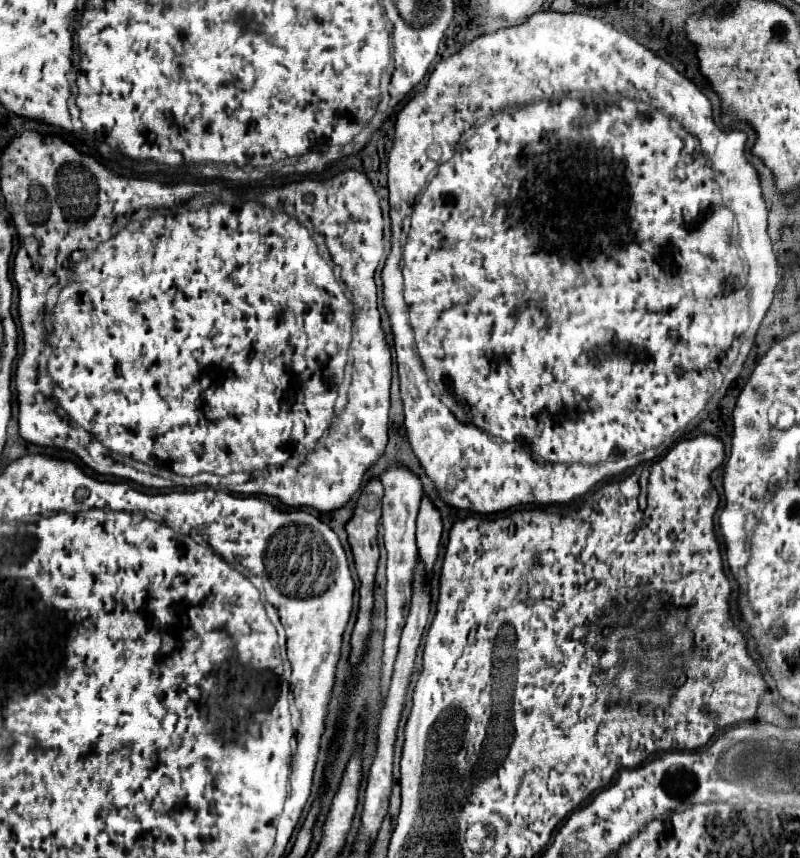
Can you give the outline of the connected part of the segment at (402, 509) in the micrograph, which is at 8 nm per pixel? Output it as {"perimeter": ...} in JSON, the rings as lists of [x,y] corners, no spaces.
{"perimeter":[[[392,466],[382,474],[382,486],[384,486],[384,514],[382,514],[382,526],[384,526],[384,544],[388,550],[388,568],[386,568],[386,632],[384,632],[384,654],[382,654],[382,676],[380,676],[380,690],[382,698],[388,694],[390,678],[394,672],[394,662],[398,654],[398,642],[404,628],[404,622],[408,618],[410,600],[412,600],[412,582],[414,582],[414,568],[416,568],[416,516],[422,502],[422,484],[418,476],[414,476],[404,466]]]}

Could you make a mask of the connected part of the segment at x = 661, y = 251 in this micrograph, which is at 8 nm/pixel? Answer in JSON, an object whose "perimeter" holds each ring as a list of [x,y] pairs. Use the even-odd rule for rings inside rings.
{"perimeter":[[[548,10],[548,12],[536,12],[536,14],[532,14],[532,18],[528,18],[528,20],[526,20],[526,22],[524,22],[524,24],[518,24],[518,26],[510,26],[510,28],[502,28],[502,30],[496,30],[496,32],[492,32],[492,34],[484,34],[484,36],[478,36],[478,38],[474,38],[474,40],[472,40],[472,42],[470,42],[470,44],[466,44],[466,46],[464,46],[464,48],[462,48],[462,50],[460,50],[460,52],[456,52],[456,54],[452,54],[452,56],[450,56],[450,58],[446,58],[446,60],[442,60],[442,62],[438,62],[438,66],[436,66],[436,68],[434,68],[434,72],[432,72],[432,74],[430,74],[430,78],[428,78],[428,84],[426,84],[426,86],[424,86],[424,88],[420,88],[420,90],[418,90],[418,94],[416,94],[416,96],[414,96],[414,98],[410,98],[410,102],[408,102],[408,104],[406,104],[406,106],[404,106],[404,108],[402,108],[402,110],[400,110],[400,112],[398,112],[398,116],[396,116],[396,126],[394,126],[394,140],[392,140],[392,150],[390,150],[390,156],[388,156],[388,192],[390,192],[390,194],[388,194],[388,204],[390,204],[390,220],[392,220],[392,222],[390,222],[390,226],[392,226],[392,250],[390,250],[390,256],[388,256],[388,260],[386,260],[386,264],[384,264],[384,268],[382,268],[382,272],[384,272],[384,270],[386,270],[386,274],[384,274],[384,276],[382,276],[382,302],[384,302],[384,308],[386,308],[386,312],[388,312],[388,318],[390,318],[390,326],[392,326],[392,336],[394,336],[394,350],[396,350],[396,364],[398,364],[398,374],[400,374],[400,396],[402,396],[402,404],[404,404],[404,428],[406,428],[406,438],[408,438],[408,442],[410,442],[410,446],[412,446],[412,450],[414,450],[414,454],[416,454],[416,458],[418,458],[418,462],[420,462],[420,466],[422,466],[422,468],[424,468],[424,474],[426,474],[426,476],[428,476],[428,478],[430,478],[430,480],[432,480],[432,482],[434,482],[434,486],[436,486],[436,494],[438,494],[438,498],[440,498],[440,500],[442,500],[442,502],[444,502],[444,504],[448,504],[448,506],[452,506],[452,508],[456,508],[456,510],[468,510],[468,512],[476,512],[476,514],[496,514],[496,512],[506,512],[506,510],[510,510],[510,508],[514,508],[514,506],[526,506],[526,504],[542,504],[542,506],[550,506],[550,504],[564,504],[564,502],[570,502],[570,500],[574,500],[574,498],[578,498],[578,496],[584,496],[584,494],[586,494],[586,492],[590,492],[590,490],[592,490],[592,488],[594,488],[594,486],[596,486],[596,484],[598,484],[598,482],[602,482],[602,480],[608,480],[608,478],[610,478],[610,476],[612,476],[612,474],[614,474],[614,466],[612,466],[612,464],[604,464],[604,466],[576,466],[576,464],[574,464],[574,462],[580,462],[580,464],[600,464],[600,462],[606,462],[606,460],[614,460],[614,458],[620,458],[620,456],[636,456],[636,454],[642,454],[642,452],[646,452],[646,450],[652,450],[652,448],[658,448],[658,446],[660,446],[660,444],[662,444],[662,443],[664,443],[664,442],[665,442],[665,441],[668,441],[668,440],[669,440],[669,441],[670,441],[670,440],[671,440],[671,444],[672,444],[672,443],[673,443],[673,442],[674,442],[674,440],[675,440],[675,435],[676,435],[676,434],[677,434],[677,432],[678,432],[678,431],[680,431],[680,430],[683,430],[683,429],[685,429],[685,428],[686,428],[686,427],[687,427],[687,426],[688,426],[688,424],[689,424],[689,423],[690,423],[690,422],[691,422],[691,421],[692,421],[692,419],[694,419],[694,418],[695,418],[695,417],[696,417],[696,416],[698,416],[698,414],[700,414],[700,412],[702,412],[702,408],[706,408],[706,404],[708,404],[708,400],[710,400],[710,398],[711,398],[711,402],[714,402],[714,401],[715,401],[715,400],[717,400],[717,399],[719,399],[719,398],[720,398],[720,395],[722,395],[722,394],[723,394],[723,393],[725,393],[725,392],[726,392],[726,391],[727,391],[727,389],[728,389],[728,386],[729,386],[729,387],[730,387],[730,386],[731,386],[731,385],[732,385],[732,384],[733,384],[733,383],[734,383],[734,382],[735,382],[735,381],[736,381],[736,380],[737,380],[737,379],[738,379],[738,376],[739,376],[739,374],[740,374],[740,372],[741,372],[741,370],[742,370],[742,368],[743,368],[743,365],[744,365],[744,362],[745,362],[745,360],[746,360],[746,358],[747,358],[747,356],[748,356],[748,354],[749,354],[749,352],[750,352],[750,348],[752,348],[752,344],[754,344],[754,339],[755,339],[755,336],[756,336],[756,332],[758,332],[758,326],[760,326],[760,322],[762,322],[762,318],[764,318],[764,316],[766,316],[766,310],[768,310],[768,308],[770,308],[770,302],[772,302],[772,296],[774,296],[774,288],[776,288],[776,284],[778,284],[778,276],[776,276],[776,272],[778,272],[778,262],[776,262],[776,254],[774,254],[774,250],[772,250],[772,240],[770,240],[770,236],[768,236],[768,222],[766,222],[766,214],[768,214],[768,212],[764,212],[764,208],[766,208],[766,204],[764,204],[764,198],[762,198],[762,190],[760,190],[760,178],[758,178],[758,172],[756,172],[756,168],[754,168],[754,166],[752,166],[752,164],[750,164],[750,162],[748,162],[748,158],[746,158],[746,134],[744,134],[744,132],[740,132],[740,130],[730,130],[730,132],[728,132],[728,130],[722,130],[722,128],[718,128],[718,126],[716,126],[716,122],[714,122],[714,114],[712,114],[712,104],[711,104],[711,102],[710,102],[710,100],[708,100],[708,98],[706,98],[706,96],[704,96],[704,94],[702,94],[702,90],[700,90],[700,88],[698,88],[698,86],[696,86],[696,84],[694,84],[694,82],[692,82],[692,80],[690,80],[690,78],[686,78],[686,76],[682,76],[682,74],[680,74],[680,72],[678,72],[678,70],[676,70],[676,68],[674,68],[674,66],[672,66],[672,64],[670,64],[670,62],[666,62],[666,60],[662,60],[662,58],[658,58],[658,56],[656,56],[656,54],[654,54],[654,52],[652,52],[652,50],[648,50],[648,48],[644,48],[644,46],[642,46],[642,44],[638,44],[638,42],[636,42],[636,40],[632,40],[632,38],[630,38],[630,36],[626,36],[626,34],[622,34],[622,32],[618,32],[618,30],[614,30],[614,28],[612,28],[612,26],[608,26],[608,24],[604,24],[604,22],[600,22],[600,20],[598,20],[598,18],[594,18],[594,17],[593,17],[593,16],[592,16],[592,15],[588,15],[588,14],[560,14],[560,12],[550,12],[550,10]],[[472,126],[476,126],[476,130],[474,130],[474,134],[472,134],[472,136],[470,136],[470,138],[468,138],[468,140],[466,140],[466,142],[462,142],[462,144],[460,144],[460,146],[458,146],[458,142],[460,142],[460,134],[462,134],[462,132],[464,132],[464,130],[468,130],[468,128],[472,128]],[[432,146],[438,146],[438,148],[440,148],[440,150],[441,150],[441,157],[440,157],[440,158],[439,158],[439,159],[437,159],[437,160],[433,160],[433,159],[432,159],[432,152],[431,152],[431,151],[432,151]],[[747,283],[748,283],[748,284],[750,284],[750,288],[752,288],[752,296],[754,296],[754,298],[752,298],[752,324],[750,324],[750,322],[751,322],[751,314],[750,314],[750,307],[749,307],[749,306],[750,306],[750,303],[751,303],[751,302],[750,302],[750,293],[751,293],[751,290],[750,290],[750,288],[749,288],[749,285],[748,285],[748,284],[747,284]],[[538,286],[540,286],[540,318],[538,318]],[[680,304],[686,304],[686,312],[682,312],[682,310],[680,310]],[[428,378],[430,378],[430,380],[432,380],[432,382],[434,382],[434,384],[436,384],[436,386],[432,386],[432,388],[434,388],[434,392],[436,392],[436,390],[452,390],[452,396],[454,396],[454,398],[456,398],[456,402],[458,402],[458,406],[462,406],[462,408],[464,408],[464,412],[466,412],[466,420],[468,420],[468,422],[472,422],[472,424],[462,424],[462,422],[458,422],[458,420],[456,420],[456,418],[454,418],[454,414],[452,414],[452,412],[450,412],[450,410],[448,410],[448,408],[446,408],[446,406],[444,406],[444,404],[442,404],[442,402],[440,402],[440,400],[438,400],[438,398],[436,398],[436,396],[434,396],[434,394],[432,394],[432,390],[430,390],[430,386],[428,386]],[[526,450],[528,450],[528,452],[532,452],[532,454],[534,454],[534,456],[538,456],[538,458],[540,458],[540,460],[550,460],[550,462],[568,462],[568,464],[572,464],[572,466],[564,466],[564,464],[556,464],[556,466],[552,466],[552,464],[544,464],[544,466],[540,466],[540,462],[538,462],[538,460],[536,460],[536,458],[532,458],[532,454],[528,454],[528,452],[526,452]]]}

